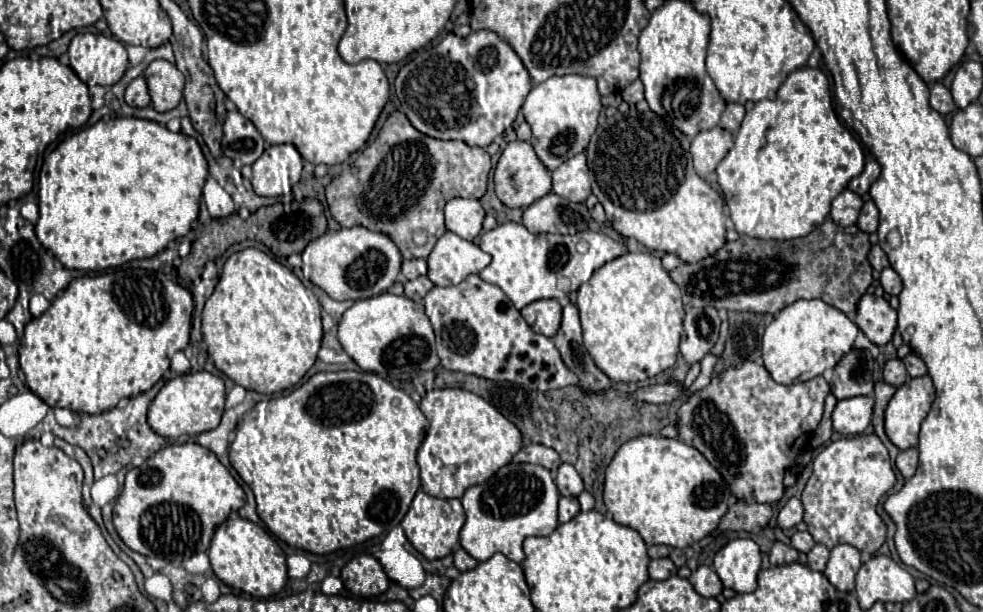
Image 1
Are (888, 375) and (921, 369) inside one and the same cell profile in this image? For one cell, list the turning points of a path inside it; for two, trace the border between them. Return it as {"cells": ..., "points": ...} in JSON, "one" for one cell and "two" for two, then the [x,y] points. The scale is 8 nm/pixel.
{"cells":"two","points":[[902,360],[903,364],[905,365],[908,377]]}

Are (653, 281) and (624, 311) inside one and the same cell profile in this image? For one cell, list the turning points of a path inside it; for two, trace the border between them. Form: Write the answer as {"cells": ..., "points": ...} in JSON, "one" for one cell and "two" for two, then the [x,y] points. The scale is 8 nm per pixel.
{"cells":"one","points":[[638,297]]}

